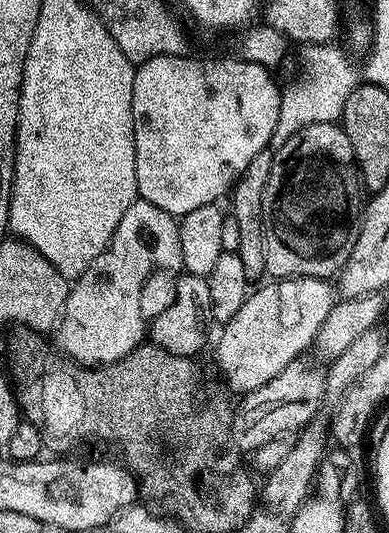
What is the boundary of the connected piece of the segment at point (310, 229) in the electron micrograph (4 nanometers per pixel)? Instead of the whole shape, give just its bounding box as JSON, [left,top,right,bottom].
[264,122,364,280]

